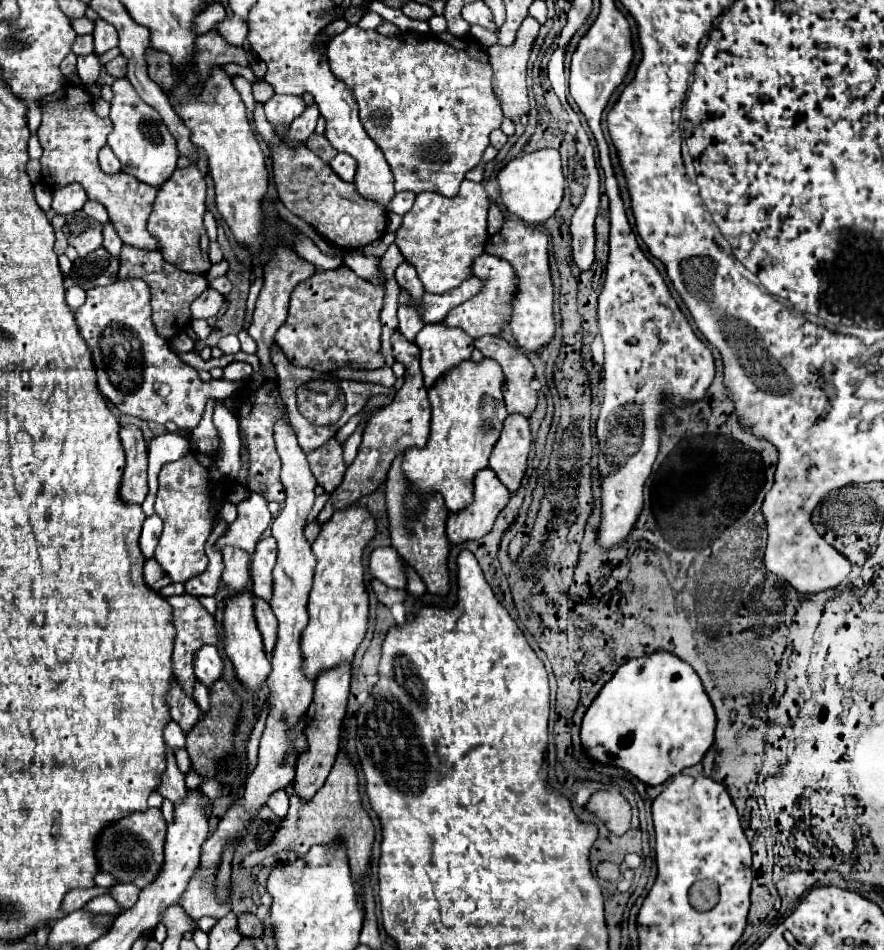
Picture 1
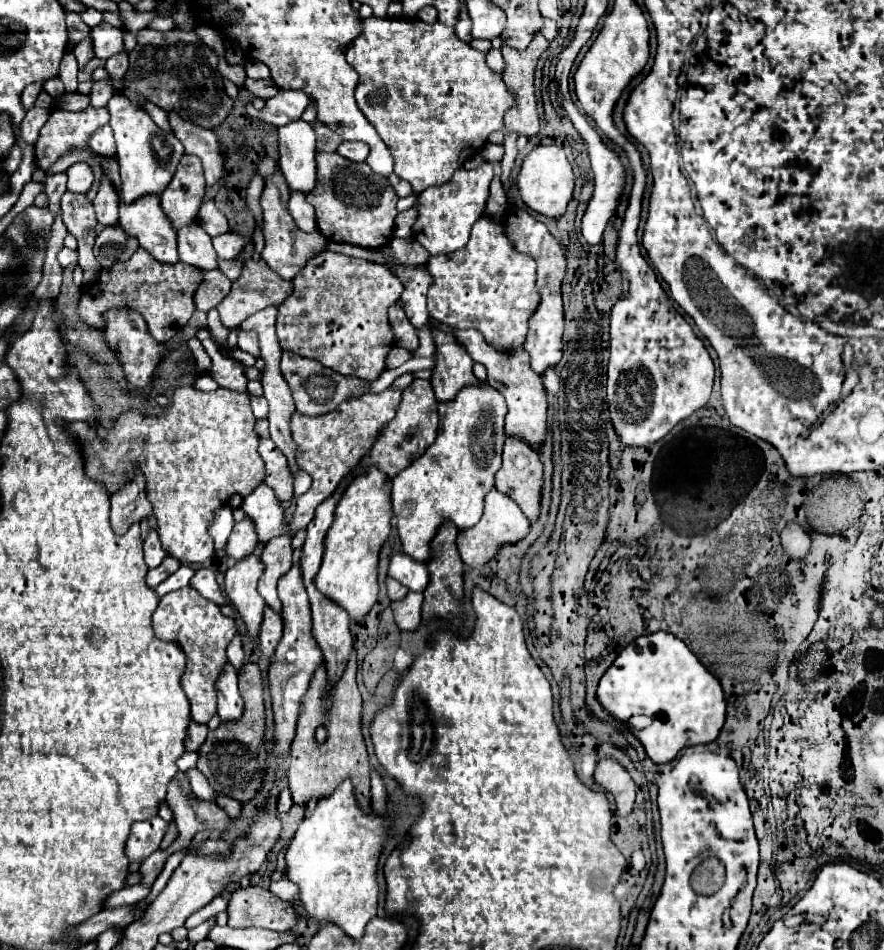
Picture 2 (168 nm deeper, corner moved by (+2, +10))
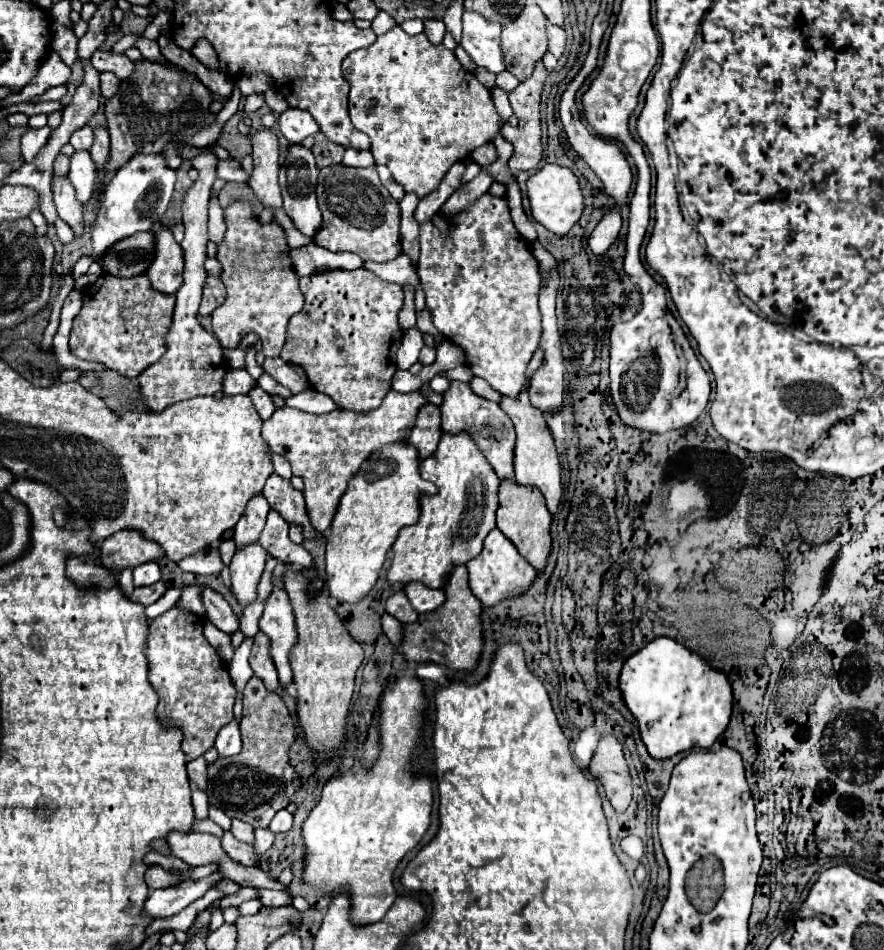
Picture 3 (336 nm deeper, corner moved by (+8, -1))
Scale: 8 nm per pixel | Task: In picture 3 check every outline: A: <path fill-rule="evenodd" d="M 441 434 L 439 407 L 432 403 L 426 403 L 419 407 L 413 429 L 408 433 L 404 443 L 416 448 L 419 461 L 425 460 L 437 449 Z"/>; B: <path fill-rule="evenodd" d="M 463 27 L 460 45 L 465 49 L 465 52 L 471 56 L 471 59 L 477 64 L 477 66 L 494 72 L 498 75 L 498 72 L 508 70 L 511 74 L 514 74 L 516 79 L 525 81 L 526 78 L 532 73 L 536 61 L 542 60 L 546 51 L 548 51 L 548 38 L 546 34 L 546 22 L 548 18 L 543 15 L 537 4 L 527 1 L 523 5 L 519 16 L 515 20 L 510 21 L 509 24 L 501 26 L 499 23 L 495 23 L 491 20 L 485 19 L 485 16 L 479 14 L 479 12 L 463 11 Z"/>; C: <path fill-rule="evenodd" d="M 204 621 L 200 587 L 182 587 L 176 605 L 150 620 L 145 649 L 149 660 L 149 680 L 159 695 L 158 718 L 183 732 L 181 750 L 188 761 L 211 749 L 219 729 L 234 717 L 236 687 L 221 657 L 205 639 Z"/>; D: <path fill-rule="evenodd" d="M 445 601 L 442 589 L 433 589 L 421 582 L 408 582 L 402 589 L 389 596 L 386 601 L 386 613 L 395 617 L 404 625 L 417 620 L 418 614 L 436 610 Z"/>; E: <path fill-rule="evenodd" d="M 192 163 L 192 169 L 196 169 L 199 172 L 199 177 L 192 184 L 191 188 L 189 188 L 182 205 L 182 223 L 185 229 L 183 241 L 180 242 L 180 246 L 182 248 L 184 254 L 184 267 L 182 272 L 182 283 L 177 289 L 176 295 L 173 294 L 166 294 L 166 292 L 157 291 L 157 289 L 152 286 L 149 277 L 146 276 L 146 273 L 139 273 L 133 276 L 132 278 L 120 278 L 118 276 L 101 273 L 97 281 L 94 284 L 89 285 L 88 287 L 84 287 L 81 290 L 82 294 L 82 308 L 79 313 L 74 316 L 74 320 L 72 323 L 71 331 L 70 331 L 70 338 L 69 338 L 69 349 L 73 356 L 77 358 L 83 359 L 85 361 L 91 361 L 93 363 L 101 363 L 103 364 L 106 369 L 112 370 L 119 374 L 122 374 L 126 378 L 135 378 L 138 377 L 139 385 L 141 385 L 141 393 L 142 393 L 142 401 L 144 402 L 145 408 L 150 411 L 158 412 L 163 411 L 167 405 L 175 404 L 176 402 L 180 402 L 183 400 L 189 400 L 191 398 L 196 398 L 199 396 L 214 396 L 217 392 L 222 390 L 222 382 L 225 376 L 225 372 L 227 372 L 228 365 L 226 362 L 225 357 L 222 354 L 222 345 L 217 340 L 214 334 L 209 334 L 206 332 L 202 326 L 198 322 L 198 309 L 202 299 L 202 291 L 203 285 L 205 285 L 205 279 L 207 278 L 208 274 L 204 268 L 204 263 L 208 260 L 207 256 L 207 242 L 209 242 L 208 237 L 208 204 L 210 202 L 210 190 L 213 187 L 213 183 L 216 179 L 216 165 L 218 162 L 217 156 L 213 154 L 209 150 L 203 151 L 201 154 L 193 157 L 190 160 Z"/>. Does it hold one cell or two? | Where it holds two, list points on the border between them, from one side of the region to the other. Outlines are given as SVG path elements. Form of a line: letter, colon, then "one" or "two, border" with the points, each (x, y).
A: one
B: two, border (502, 26), (499, 47), (506, 68)
C: two, border (176, 605), (178, 604), (203, 617)
D: two, border (402, 589), (410, 605), (418, 613)
E: two, border (176, 295), (172, 321), (165, 339), (166, 350), (158, 360), (151, 363), (138, 377)

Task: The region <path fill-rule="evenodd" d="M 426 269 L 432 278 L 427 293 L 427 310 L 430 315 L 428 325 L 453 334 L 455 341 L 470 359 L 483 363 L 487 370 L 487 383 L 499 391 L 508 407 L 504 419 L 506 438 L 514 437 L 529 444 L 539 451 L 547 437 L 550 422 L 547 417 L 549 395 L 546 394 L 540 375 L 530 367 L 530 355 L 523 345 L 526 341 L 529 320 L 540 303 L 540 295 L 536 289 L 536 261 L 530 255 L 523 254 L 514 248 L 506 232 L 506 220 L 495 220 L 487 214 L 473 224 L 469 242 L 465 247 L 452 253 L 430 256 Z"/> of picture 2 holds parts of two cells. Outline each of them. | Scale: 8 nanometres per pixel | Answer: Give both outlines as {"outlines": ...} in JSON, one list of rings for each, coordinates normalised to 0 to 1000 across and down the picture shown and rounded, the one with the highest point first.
{"outlines":[[[[551,225],[535,236],[531,255],[526,260],[511,266],[486,269],[482,283],[489,293],[483,308],[483,326],[486,335],[498,338],[515,346],[540,346],[545,357],[566,369],[580,371],[592,366],[595,359],[598,337],[611,319],[606,304],[606,275],[600,268],[592,267],[581,261],[572,244],[572,232],[560,232]]],[[[486,335],[484,342],[503,351],[512,352],[515,359],[526,367],[532,378],[540,382],[546,382],[551,389],[551,403],[567,414],[575,428],[570,441],[572,461],[581,460],[598,467],[602,473],[610,475],[619,460],[622,448],[619,441],[621,416],[618,415],[611,395],[601,389],[598,372],[590,366],[581,367],[580,371],[558,366],[549,357],[545,357],[544,351],[541,351],[540,346],[509,345],[508,342],[499,341],[498,338],[490,335]]]]}

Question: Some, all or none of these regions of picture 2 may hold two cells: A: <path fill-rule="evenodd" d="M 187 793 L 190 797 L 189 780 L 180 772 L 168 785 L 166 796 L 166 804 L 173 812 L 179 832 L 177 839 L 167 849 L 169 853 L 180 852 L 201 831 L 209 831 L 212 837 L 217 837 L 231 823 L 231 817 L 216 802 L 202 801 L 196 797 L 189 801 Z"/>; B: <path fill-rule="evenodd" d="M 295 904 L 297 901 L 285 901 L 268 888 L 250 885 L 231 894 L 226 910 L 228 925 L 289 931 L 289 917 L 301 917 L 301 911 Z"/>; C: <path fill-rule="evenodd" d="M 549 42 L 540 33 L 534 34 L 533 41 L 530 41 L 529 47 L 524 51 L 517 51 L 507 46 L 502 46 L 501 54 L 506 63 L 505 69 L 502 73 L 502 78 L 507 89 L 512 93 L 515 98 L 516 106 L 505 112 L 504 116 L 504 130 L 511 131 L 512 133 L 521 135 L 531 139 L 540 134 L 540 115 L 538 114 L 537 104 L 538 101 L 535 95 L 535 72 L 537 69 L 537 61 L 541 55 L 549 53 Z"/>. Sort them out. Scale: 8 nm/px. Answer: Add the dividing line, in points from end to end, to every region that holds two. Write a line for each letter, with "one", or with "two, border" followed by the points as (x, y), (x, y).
A: one
B: one
C: one

